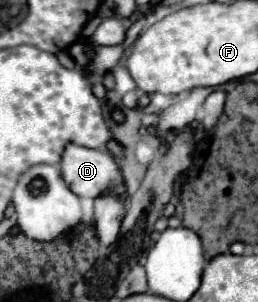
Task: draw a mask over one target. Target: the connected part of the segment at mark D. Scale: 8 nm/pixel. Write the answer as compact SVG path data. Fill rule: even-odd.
M68 144L66 150L64 150L64 154L62 154L60 168L62 168L64 182L78 196L96 200L100 196L112 194L112 196L118 196L118 198L126 200L126 208L128 208L130 196L126 192L124 174L122 174L120 166L118 166L118 162L116 162L116 158L112 154L106 154L106 152L100 152L100 150L92 150L92 148L84 148L84 146L78 146L78 144Z

